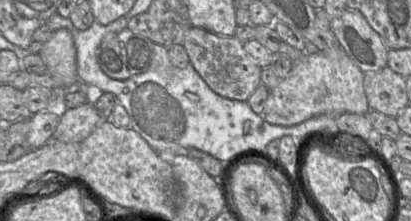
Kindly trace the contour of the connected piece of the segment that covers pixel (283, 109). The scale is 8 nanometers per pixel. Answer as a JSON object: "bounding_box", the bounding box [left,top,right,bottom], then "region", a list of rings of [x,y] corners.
{"bounding_box":[261,48,370,126],"region":[[[342,48],[303,54],[295,62],[292,73],[269,91],[261,114],[268,123],[292,126],[324,113],[366,114],[370,111],[363,86],[365,73]]]}

